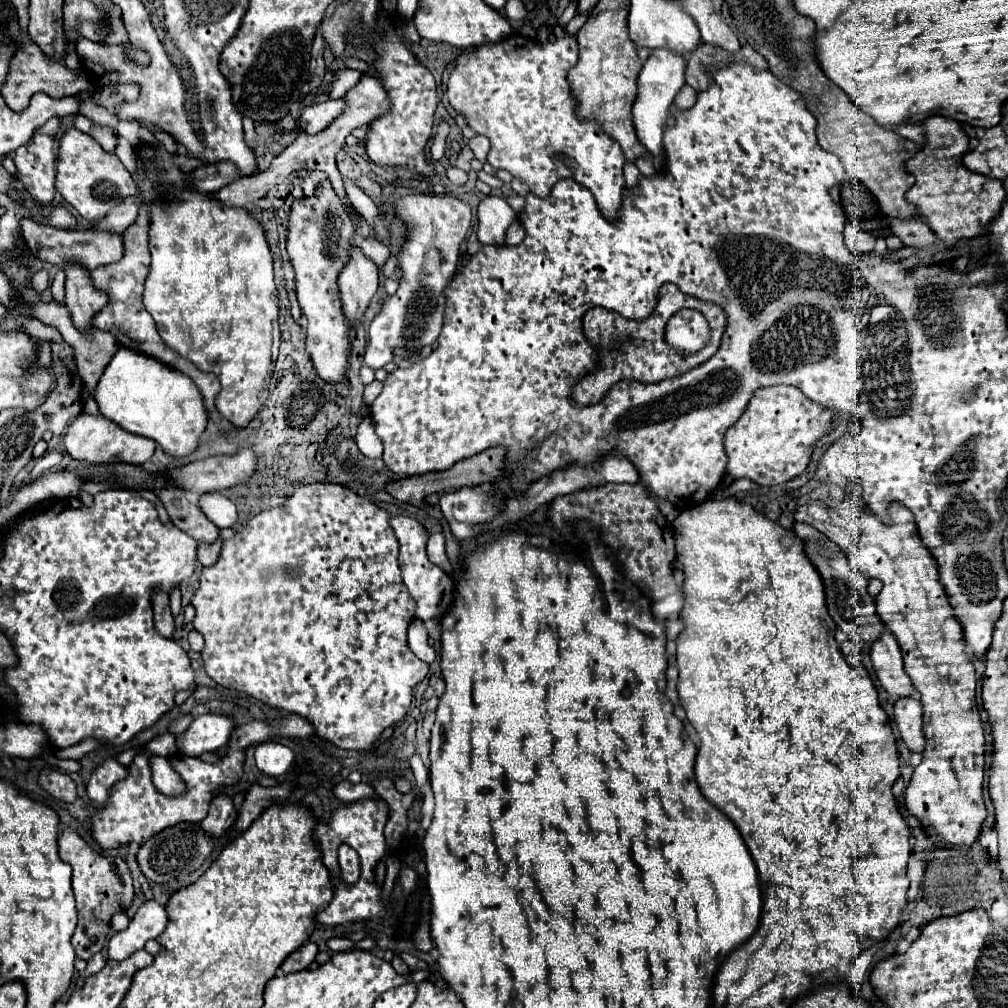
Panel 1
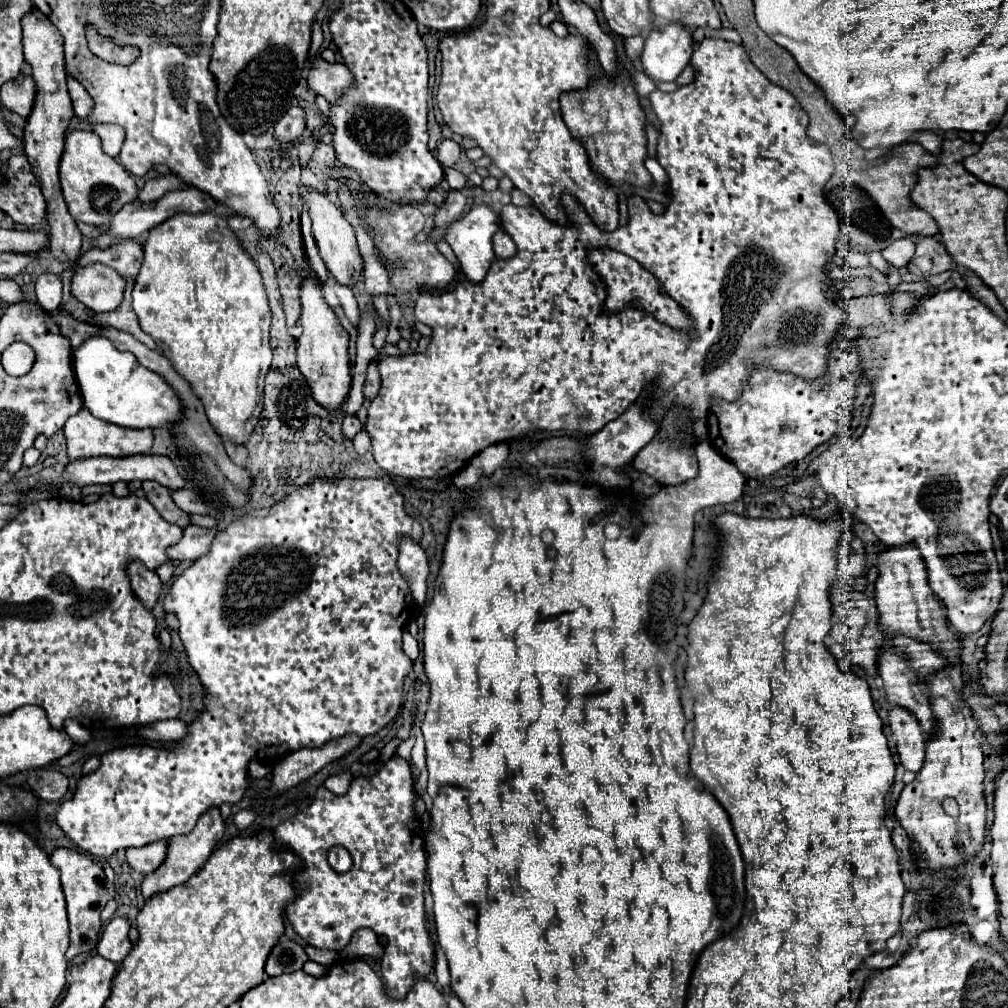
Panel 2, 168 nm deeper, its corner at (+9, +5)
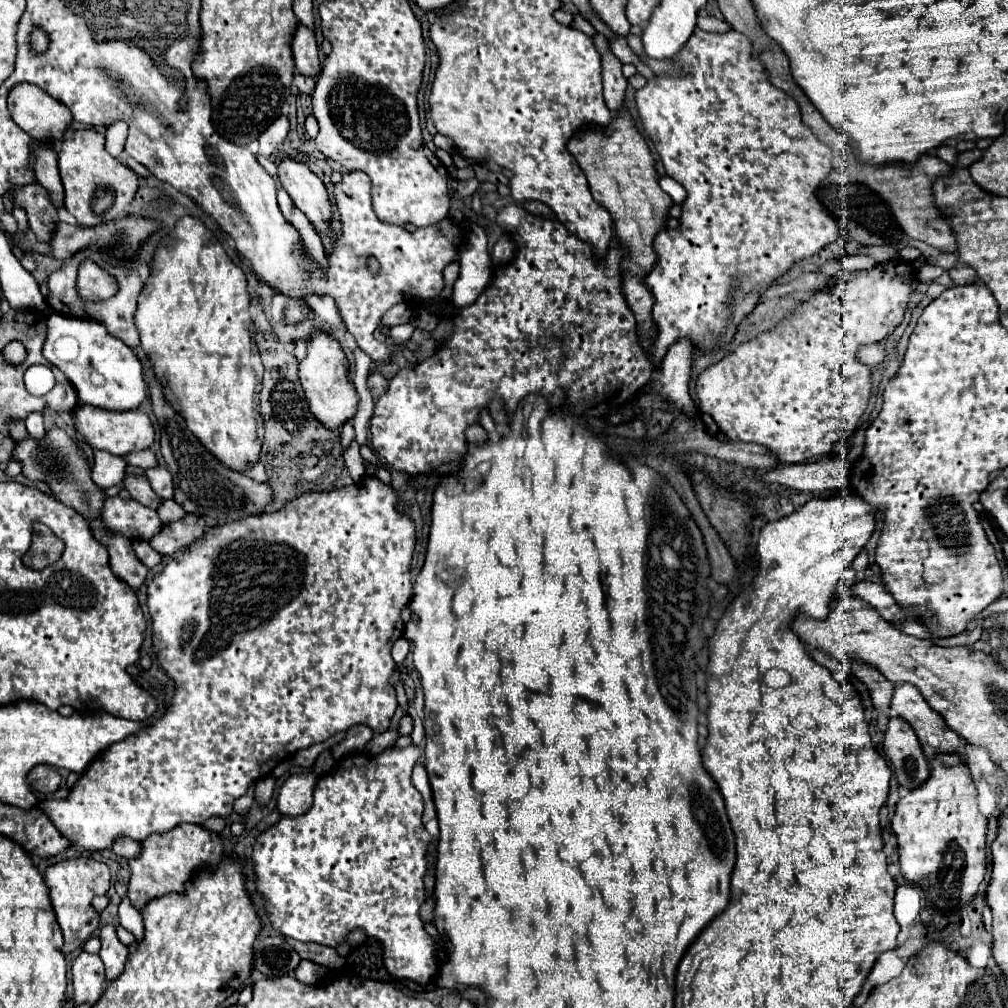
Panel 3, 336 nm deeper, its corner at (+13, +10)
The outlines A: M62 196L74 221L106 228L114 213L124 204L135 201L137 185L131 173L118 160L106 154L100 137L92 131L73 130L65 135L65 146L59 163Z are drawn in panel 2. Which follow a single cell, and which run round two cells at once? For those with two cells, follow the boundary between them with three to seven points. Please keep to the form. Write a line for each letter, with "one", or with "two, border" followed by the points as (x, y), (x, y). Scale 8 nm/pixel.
A: one

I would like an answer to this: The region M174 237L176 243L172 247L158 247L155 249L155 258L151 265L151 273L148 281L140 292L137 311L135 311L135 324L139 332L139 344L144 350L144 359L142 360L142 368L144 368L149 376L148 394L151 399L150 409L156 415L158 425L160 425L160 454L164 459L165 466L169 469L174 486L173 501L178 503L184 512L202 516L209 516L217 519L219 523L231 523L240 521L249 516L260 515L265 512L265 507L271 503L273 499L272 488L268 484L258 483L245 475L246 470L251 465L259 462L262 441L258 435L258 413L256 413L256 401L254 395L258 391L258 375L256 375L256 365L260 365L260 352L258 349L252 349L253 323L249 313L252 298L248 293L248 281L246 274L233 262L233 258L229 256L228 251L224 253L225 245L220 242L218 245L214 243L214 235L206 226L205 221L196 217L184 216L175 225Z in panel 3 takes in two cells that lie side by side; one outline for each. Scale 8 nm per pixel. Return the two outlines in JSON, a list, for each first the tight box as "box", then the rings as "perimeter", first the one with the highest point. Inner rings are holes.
[{"box":[135,216,262,472],"perimeter":[[[184,216],[175,225],[174,237],[176,243],[172,247],[158,247],[155,249],[155,258],[151,265],[151,273],[148,281],[140,292],[137,311],[135,311],[135,324],[139,332],[139,344],[144,350],[145,359],[149,360],[150,368],[154,372],[156,379],[160,382],[163,390],[164,400],[169,402],[173,409],[184,418],[188,430],[196,436],[196,439],[202,443],[206,451],[214,456],[220,463],[226,467],[233,468],[239,472],[246,472],[251,465],[259,462],[262,441],[258,435],[258,413],[256,413],[256,401],[254,395],[258,391],[258,375],[256,375],[256,365],[260,365],[260,352],[258,349],[252,349],[253,323],[249,313],[252,298],[248,293],[248,281],[246,274],[233,262],[233,258],[229,256],[228,251],[224,253],[225,245],[220,242],[218,245],[214,243],[214,235],[206,226],[205,221],[196,217]]]},{"box":[142,358,273,524],"perimeter":[[[145,358],[142,360],[142,368],[149,376],[148,394],[152,398],[150,409],[160,425],[160,454],[172,476],[173,501],[178,503],[187,514],[202,516],[202,518],[209,516],[225,524],[263,514],[265,507],[273,499],[270,485],[258,483],[245,475],[245,472],[226,467],[206,451],[202,443],[188,430],[184,418],[164,400],[162,387],[150,368],[149,360]]]}]

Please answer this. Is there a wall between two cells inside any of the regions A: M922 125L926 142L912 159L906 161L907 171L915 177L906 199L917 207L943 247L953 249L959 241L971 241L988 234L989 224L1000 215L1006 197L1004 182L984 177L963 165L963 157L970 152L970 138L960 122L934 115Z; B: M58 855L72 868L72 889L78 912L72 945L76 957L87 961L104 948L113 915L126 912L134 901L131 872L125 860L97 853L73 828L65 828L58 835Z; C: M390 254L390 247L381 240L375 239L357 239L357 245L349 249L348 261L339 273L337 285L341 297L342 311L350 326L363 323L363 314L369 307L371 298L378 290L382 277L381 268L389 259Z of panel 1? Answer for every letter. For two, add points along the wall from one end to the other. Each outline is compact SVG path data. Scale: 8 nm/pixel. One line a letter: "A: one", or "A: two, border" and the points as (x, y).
A: one
B: one
C: two, border (357, 244), (368, 257), (380, 269)

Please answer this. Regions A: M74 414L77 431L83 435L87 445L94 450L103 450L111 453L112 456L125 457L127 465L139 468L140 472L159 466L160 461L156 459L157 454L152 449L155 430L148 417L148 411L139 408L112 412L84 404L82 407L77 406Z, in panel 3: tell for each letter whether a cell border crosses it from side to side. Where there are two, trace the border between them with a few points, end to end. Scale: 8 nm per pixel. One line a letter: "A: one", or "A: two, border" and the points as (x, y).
A: two, border (151, 448), (132, 451), (124, 456)

